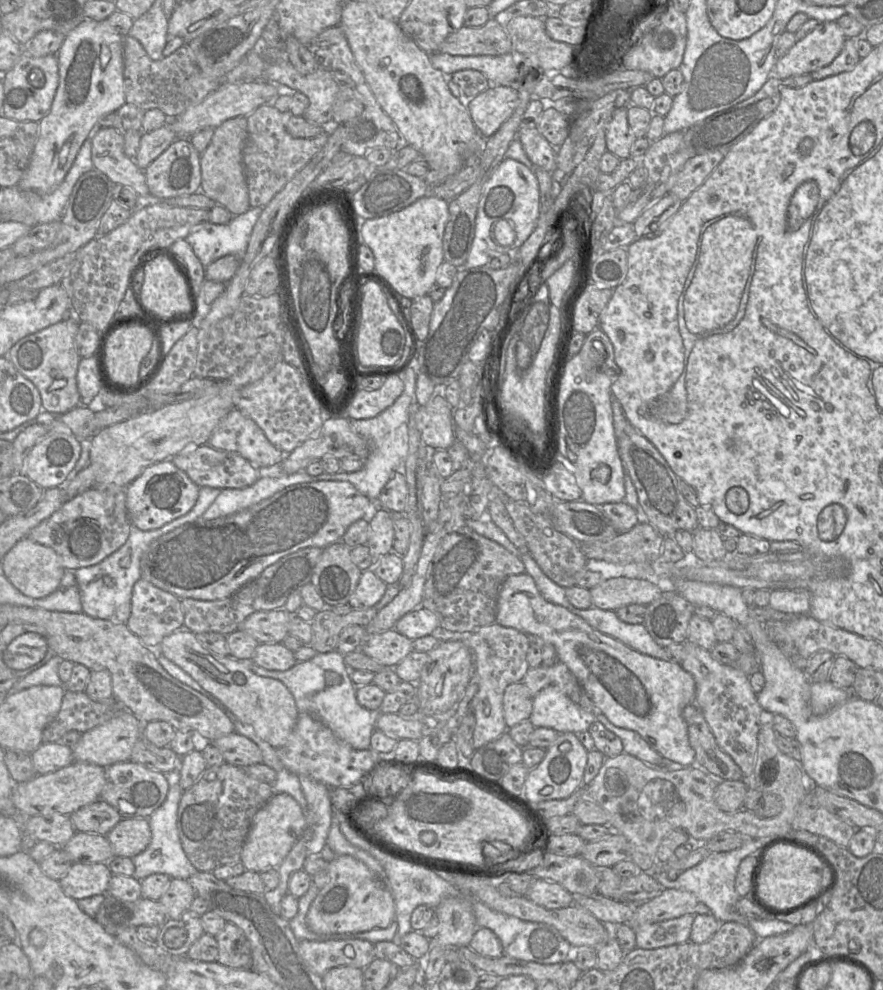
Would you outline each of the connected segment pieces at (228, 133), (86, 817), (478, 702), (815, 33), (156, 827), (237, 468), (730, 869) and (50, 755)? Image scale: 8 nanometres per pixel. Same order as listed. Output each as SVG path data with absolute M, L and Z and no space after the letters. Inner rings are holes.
M247 117L226 120L214 129L205 151L200 155L200 192L225 207L234 216L247 212L251 206L242 165L242 151L247 137Z
M98 799L72 813L70 819L76 832L107 835L122 817L110 804Z
M497 623L484 626L467 636L467 645L475 655L475 671L478 675L478 692L475 696L475 729L472 737L474 750L497 739L507 731L504 720L503 697L506 687L521 682L529 664L527 652L530 647L527 635Z
M836 21L819 22L804 38L796 41L783 57L777 59L771 76L787 78L811 74L834 60L845 39Z
M179 769L164 774L169 784L167 797L163 804L147 818L152 833L151 842L143 852L132 858L135 865L133 877L140 881L156 873L166 874L172 879L188 879L198 872L183 850L177 827L178 808L183 793L180 787Z
M209 444L190 448L171 458L174 465L184 471L199 487L240 489L255 483L262 471L236 452L219 450Z
M769 838L749 839L740 848L726 852L709 853L699 864L682 871L675 880L670 880L666 872L654 874L654 877L665 889L672 888L693 893L699 902L710 908L712 914L720 922L735 921L748 925L748 921L752 919L745 918L736 910L736 902L740 896L735 889L735 879L741 861L749 855L754 855L767 839Z
M59 742L42 743L31 753L31 759L36 775L55 772L75 761L72 749Z

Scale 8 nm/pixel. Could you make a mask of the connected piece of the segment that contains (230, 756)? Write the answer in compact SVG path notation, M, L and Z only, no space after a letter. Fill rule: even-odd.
M236 732L210 741L222 754L224 762L247 767L263 762L260 748L249 738Z

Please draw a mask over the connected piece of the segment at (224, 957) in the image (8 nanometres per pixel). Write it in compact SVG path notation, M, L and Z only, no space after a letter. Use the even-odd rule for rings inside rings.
M226 922L215 938L219 950L217 962L235 969L253 970L250 942L237 925Z

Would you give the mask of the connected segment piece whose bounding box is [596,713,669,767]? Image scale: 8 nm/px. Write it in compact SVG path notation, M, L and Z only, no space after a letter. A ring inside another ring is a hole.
M603 713L598 714L596 720L621 739L624 753L635 756L653 767L669 767L665 759L637 732L615 726Z

